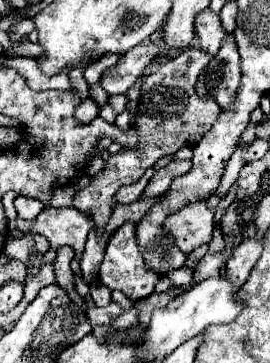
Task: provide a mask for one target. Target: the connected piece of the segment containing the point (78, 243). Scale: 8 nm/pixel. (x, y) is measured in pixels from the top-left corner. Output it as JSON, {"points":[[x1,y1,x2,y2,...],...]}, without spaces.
{"points":[[73,206,69,208,43,208,39,218,33,222,31,230,37,234,43,234,51,246,71,246,75,256,71,260,71,269,74,274,82,276,79,260,83,254,83,246,87,240,89,230,93,228,93,222,83,216]]}

